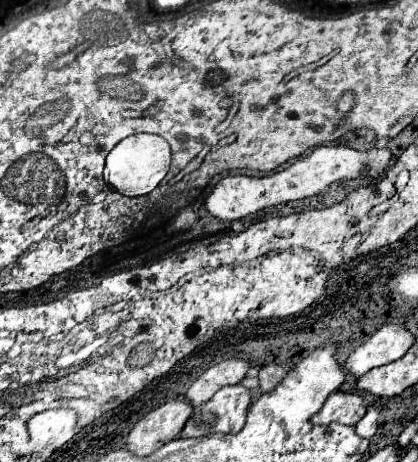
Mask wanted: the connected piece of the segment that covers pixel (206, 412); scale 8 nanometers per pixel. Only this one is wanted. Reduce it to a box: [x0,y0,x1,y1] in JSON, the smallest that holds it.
[181,383,251,437]

